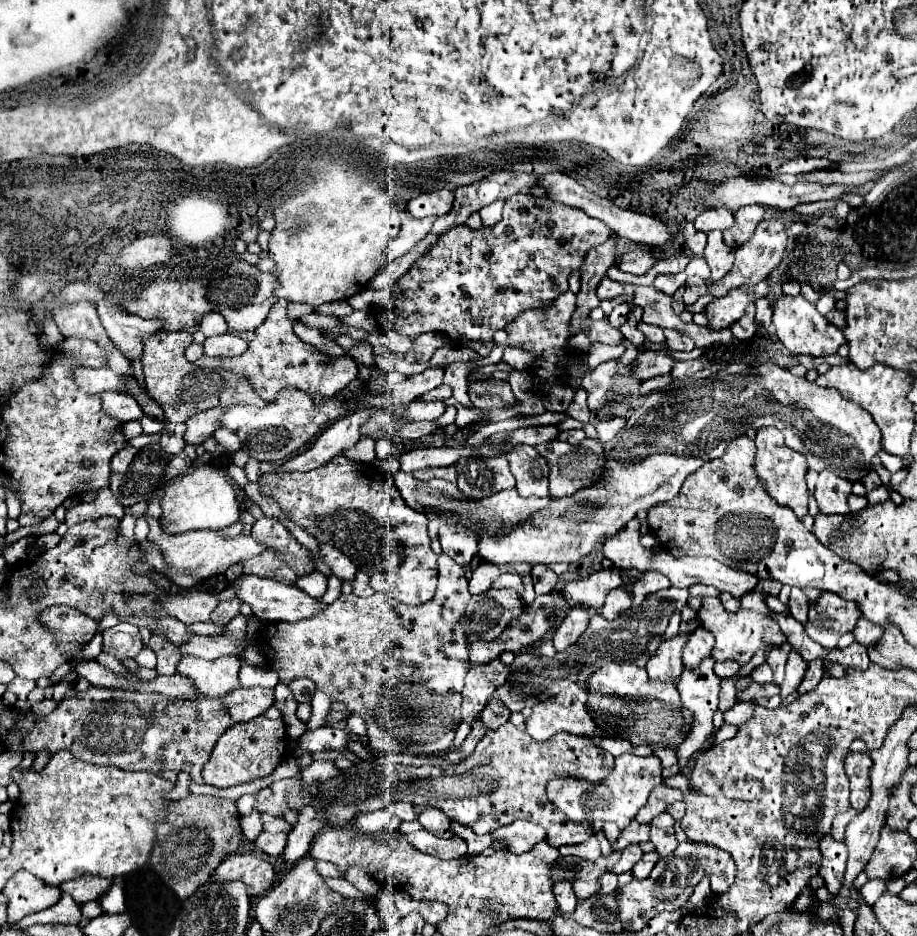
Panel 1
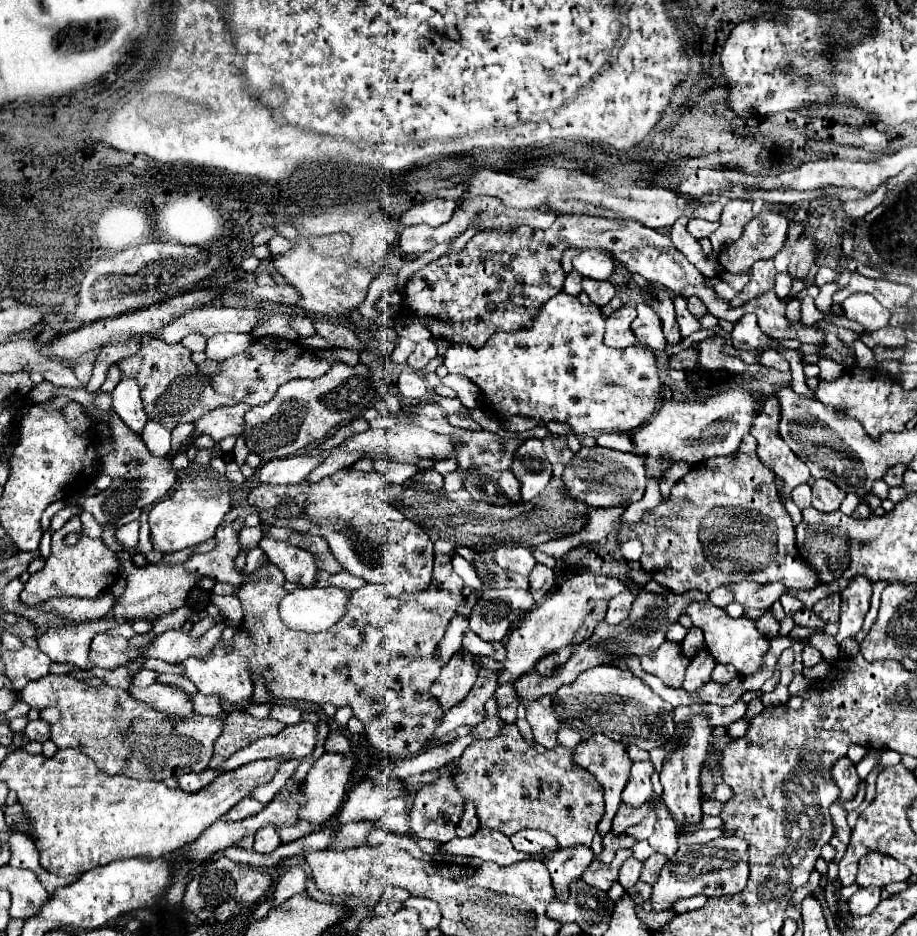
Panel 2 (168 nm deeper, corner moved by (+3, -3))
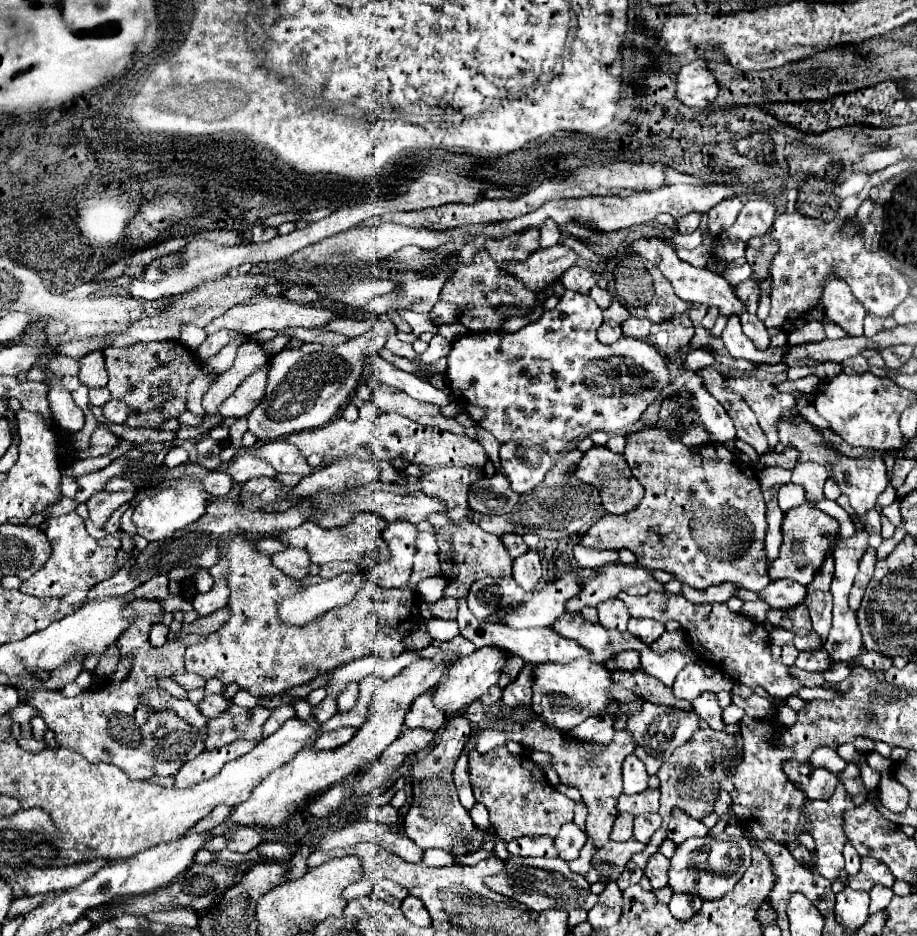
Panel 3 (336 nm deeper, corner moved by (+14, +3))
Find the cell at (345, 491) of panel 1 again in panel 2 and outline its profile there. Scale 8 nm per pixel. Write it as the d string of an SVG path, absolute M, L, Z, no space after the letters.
M343 468L317 484L259 484L249 492L249 504L259 508L263 524L285 526L299 534L325 538L333 556L349 574L383 584L393 596L417 592L431 582L433 540L419 524L405 518L390 504L387 496L387 480L383 474L375 476L373 472Z

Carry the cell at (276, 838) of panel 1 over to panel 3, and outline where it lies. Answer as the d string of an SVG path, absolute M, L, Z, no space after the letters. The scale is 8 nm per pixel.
M240 828L240 832L228 832L228 848L234 852L250 852L262 842L262 834L256 828Z

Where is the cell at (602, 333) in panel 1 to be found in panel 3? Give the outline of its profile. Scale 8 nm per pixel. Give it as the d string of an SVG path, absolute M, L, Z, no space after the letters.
M566 290L564 296L560 298L558 306L552 310L546 310L544 316L534 322L524 326L518 332L512 334L500 334L500 336L460 336L452 342L452 350L448 352L448 370L446 370L446 378L448 378L448 386L452 390L452 398L456 400L456 404L460 404L462 410L466 410L482 428L486 428L490 434L494 434L494 438L502 444L508 440L530 440L534 444L544 444L552 454L564 452L568 448L572 448L578 440L588 438L592 432L602 430L602 432L620 432L628 426L632 426L634 422L640 420L640 416L644 414L644 410L658 398L658 394L668 386L670 378L668 378L668 368L664 358L660 356L660 352L656 350L654 344L646 342L646 340L636 340L636 338L622 338L612 346L604 346L596 340L596 330L602 324L602 310L598 308L598 304L580 292L574 290Z

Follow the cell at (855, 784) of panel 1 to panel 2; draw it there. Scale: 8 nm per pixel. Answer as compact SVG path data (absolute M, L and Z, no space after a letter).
M845 756L845 758L839 758L839 762L835 762L835 766L831 768L831 778L835 778L835 784L839 786L841 794L839 798L845 802L845 800L851 800L855 794L857 794L857 786L859 786L859 776L855 772L855 766L853 762Z

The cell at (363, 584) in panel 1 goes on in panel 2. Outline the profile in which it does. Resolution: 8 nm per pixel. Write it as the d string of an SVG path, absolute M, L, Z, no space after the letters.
M341 570L339 574L329 576L329 584L339 586L339 588L345 588L345 590L357 590L357 588L365 586L367 582L363 582L363 578L357 578L353 574L347 574L347 570Z

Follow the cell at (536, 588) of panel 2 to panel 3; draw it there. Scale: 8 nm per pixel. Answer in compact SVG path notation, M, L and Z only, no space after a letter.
M530 550L524 556L516 558L514 566L512 566L512 574L514 574L514 580L518 582L518 586L522 586L524 590L532 590L542 576L542 564L538 558L538 552Z

